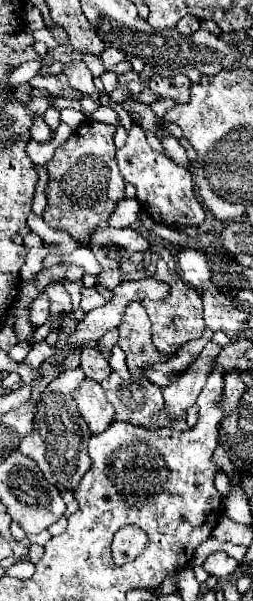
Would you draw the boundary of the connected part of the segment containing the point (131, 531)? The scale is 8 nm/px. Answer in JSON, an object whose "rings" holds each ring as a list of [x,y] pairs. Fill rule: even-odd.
{"rings":[[[123,526],[123,530],[119,530],[113,538],[111,544],[111,552],[115,562],[131,562],[135,560],[147,546],[149,538],[145,536],[145,530],[141,530],[139,526]]]}

